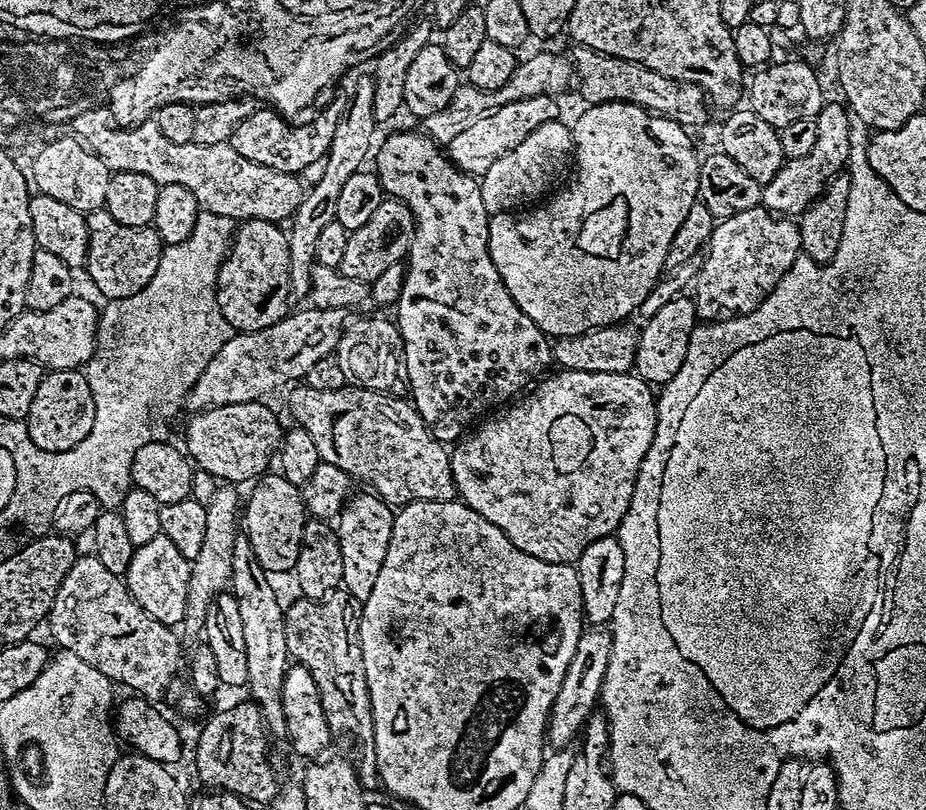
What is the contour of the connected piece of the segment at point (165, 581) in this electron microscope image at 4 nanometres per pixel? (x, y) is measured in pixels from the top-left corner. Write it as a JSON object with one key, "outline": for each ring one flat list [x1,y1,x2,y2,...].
{"outline":[[160,535,151,542,146,542,146,546,136,549,130,558,128,571,122,579,128,585,134,602,146,614,150,614,150,618,158,618,158,622,176,626,183,621,186,614,186,590,190,582,191,569,190,561,182,558,182,553,175,548,174,542]]}

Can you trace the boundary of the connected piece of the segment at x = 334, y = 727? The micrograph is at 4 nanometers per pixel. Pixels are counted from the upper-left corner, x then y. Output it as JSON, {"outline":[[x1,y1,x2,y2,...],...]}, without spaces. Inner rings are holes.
{"outline":[[337,590,319,602,296,598,292,605,289,603,285,607,284,629,289,657,306,670,310,670,315,684,318,685,322,710,326,714,326,722,333,737,345,736,360,747,360,783,365,789,372,790,372,787,377,787,378,777,376,755,372,749,372,707,360,645,361,607,361,601,355,600,343,590]]}

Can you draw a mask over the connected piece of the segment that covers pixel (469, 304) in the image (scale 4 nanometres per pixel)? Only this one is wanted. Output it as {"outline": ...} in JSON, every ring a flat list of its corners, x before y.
{"outline":[[416,130,416,132,396,132,385,142,384,172,381,171,379,177,380,184,384,187,385,193,389,197,400,200,406,206,410,206,412,216,416,220,414,238,412,239,412,244,408,247,406,257,404,285,400,291,400,298,394,305,394,311,396,311,394,323,400,329,400,337,404,343,404,361,406,362,406,370,408,371,410,403,416,408,416,413,422,418,422,422,426,422,430,434,434,434,436,440,448,446,453,442,459,441,485,414,507,405,513,398,519,397,541,375,539,372,547,364,551,365,553,363,552,344,550,343,549,337,544,335,544,331,516,305,514,298,510,298,510,290,506,290,506,286,502,282,502,278,490,258,490,250,488,249,489,215,486,206,482,203,482,190,480,189,480,181,477,177,469,176,457,164,453,164,448,159,445,149,437,144,436,141,425,136,423,131,420,130]]}

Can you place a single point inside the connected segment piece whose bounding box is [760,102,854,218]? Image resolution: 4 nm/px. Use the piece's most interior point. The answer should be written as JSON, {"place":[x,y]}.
{"place":[799,182]}

